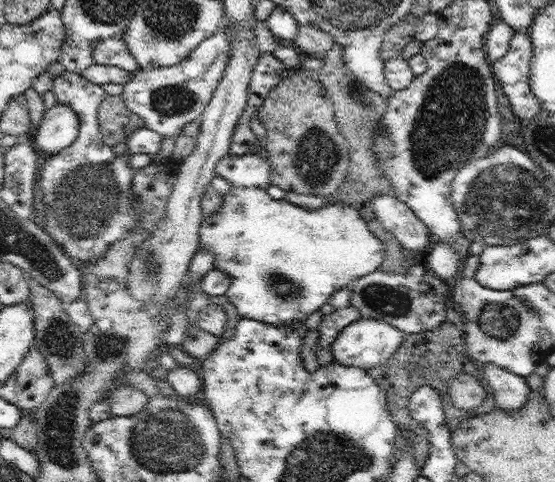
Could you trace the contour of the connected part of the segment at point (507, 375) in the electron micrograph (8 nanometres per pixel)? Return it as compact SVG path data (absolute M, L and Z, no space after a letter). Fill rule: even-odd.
M491 363L483 371L487 383L493 388L497 409L513 411L527 403L527 395L531 390L524 377Z

